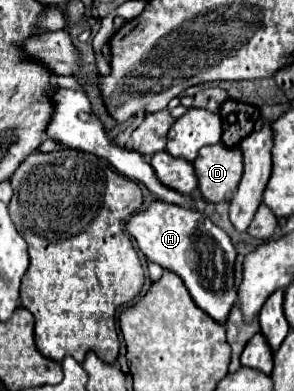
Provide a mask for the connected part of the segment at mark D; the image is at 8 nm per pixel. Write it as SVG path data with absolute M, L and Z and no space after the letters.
M213 144L205 146L199 150L199 156L193 162L195 176L197 176L197 188L201 190L201 196L207 202L223 202L227 200L233 190L237 188L241 174L243 174L243 156L239 148L225 148L223 144Z

